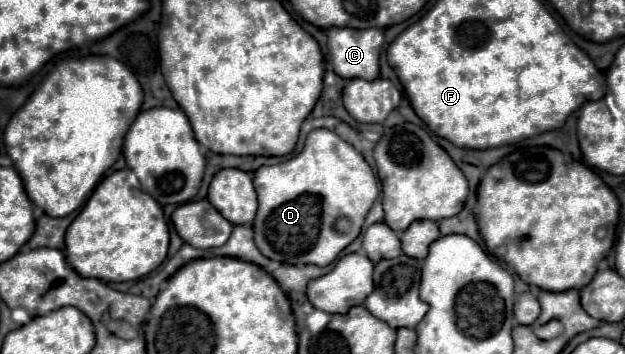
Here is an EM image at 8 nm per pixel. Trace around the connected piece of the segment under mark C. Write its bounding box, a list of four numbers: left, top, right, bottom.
[326,28,384,80]

